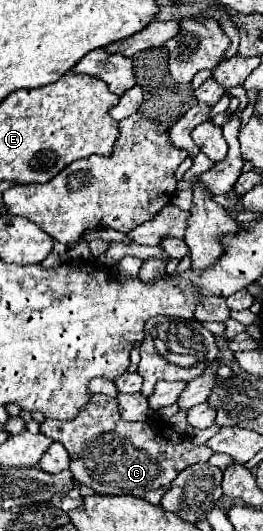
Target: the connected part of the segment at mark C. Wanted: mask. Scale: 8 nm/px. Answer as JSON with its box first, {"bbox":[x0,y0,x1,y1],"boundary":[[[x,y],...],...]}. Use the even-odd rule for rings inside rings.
{"bbox":[40,395,212,505],"boundary":[[[92,395],[70,421],[46,419],[40,431],[66,447],[70,453],[70,469],[78,483],[102,495],[136,495],[152,505],[160,503],[182,469],[192,463],[204,463],[212,455],[208,445],[194,445],[174,429],[162,427],[162,421],[124,421],[116,409],[116,401],[106,395]]]}

